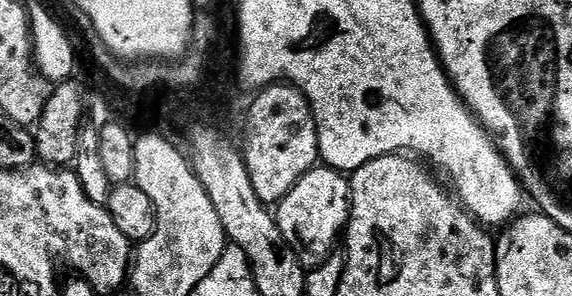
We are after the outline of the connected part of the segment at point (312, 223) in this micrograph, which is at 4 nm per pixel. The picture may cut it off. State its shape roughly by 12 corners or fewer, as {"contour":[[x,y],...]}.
{"contour":[[310,168],[274,209],[305,270],[336,251],[350,179]]}

